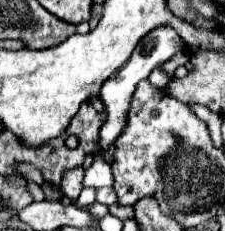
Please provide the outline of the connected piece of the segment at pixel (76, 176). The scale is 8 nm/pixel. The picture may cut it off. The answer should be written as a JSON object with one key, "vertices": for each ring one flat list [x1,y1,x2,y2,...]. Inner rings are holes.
{"vertices":[[75,168,75,170,69,170,63,176,63,192,71,200,77,200,79,194,81,194,81,190,83,190,83,174,85,174,83,168]]}

